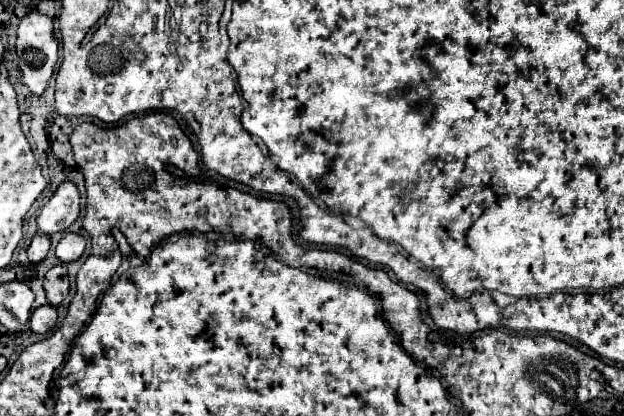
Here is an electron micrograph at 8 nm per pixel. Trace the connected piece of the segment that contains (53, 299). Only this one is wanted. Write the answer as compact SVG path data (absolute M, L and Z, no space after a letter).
M63 264L53 266L43 280L43 288L47 292L47 300L51 306L59 306L63 298L69 294L69 278L67 278L67 268Z

